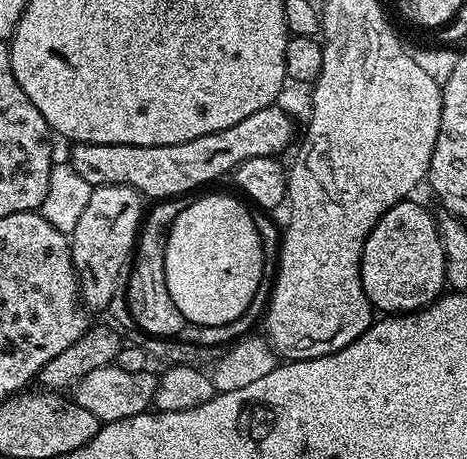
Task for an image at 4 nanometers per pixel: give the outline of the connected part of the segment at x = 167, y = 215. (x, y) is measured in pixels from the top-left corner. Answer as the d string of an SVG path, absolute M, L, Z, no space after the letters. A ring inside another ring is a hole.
M162 199L151 204L142 222L136 242L136 252L132 257L130 277L127 279L126 297L135 326L152 337L177 338L184 328L184 322L172 295L168 295L168 283L164 271L164 251L168 247L168 235L176 215L180 215L183 202L178 199Z

